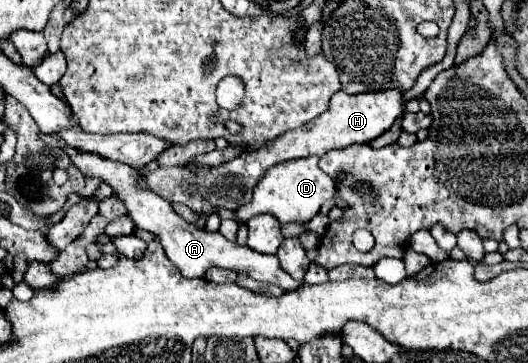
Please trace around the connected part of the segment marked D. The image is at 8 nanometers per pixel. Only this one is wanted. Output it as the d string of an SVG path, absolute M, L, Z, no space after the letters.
M306 157L300 161L284 161L274 169L268 169L262 181L254 189L252 203L236 210L236 217L246 223L250 217L260 213L274 215L280 223L306 223L310 221L322 207L324 201L334 197L332 179L318 167L318 157Z

